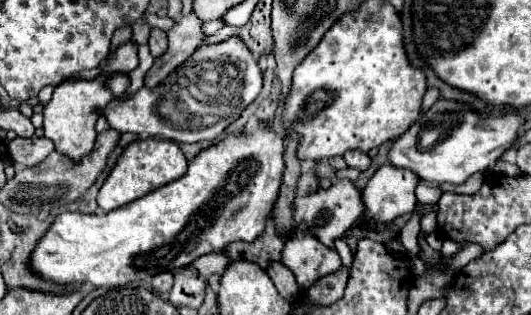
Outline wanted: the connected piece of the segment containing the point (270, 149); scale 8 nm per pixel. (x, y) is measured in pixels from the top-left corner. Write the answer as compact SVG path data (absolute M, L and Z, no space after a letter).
M260 124L254 134L228 134L224 140L202 150L192 162L188 162L188 172L180 180L150 192L148 196L142 196L124 208L112 210L108 214L58 214L34 246L28 266L40 280L60 286L88 282L92 286L112 288L124 286L128 282L140 282L160 272L174 272L202 254L220 252L226 244L236 240L252 242L256 236L260 236L260 232L264 232L266 218L272 212L280 192L284 170L282 154L284 138L272 128L266 128L266 124Z

